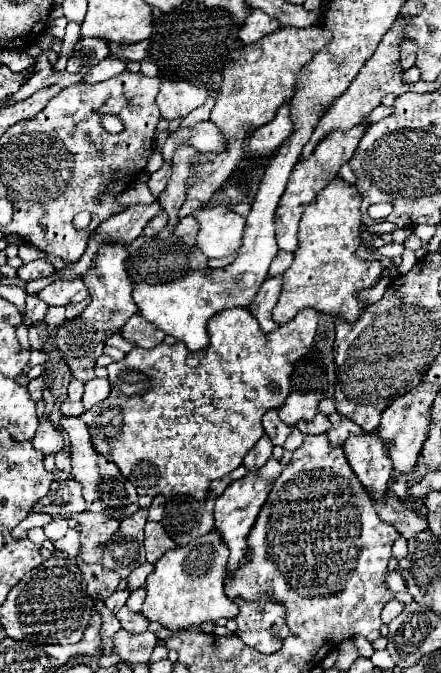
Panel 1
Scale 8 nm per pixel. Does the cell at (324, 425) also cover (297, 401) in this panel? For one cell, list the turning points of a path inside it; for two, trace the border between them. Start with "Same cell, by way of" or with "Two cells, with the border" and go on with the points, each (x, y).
Two cells, with the border (295, 427), (295, 425), (299, 421), (312, 421), (319, 411)

